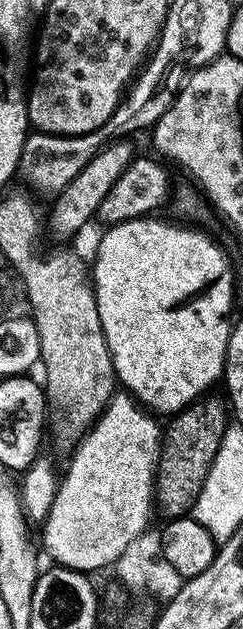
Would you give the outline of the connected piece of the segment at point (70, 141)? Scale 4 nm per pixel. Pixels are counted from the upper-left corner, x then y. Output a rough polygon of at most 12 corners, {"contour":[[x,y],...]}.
{"contour":[[115,115],[87,135],[27,134],[17,174],[57,197],[103,147],[138,131]]}

